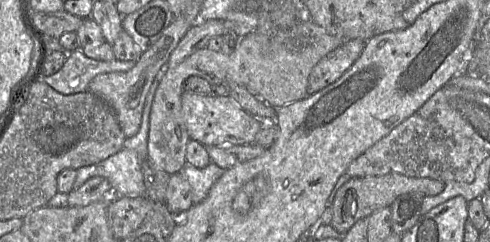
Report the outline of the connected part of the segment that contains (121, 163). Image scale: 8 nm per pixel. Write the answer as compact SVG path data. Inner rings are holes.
M161 70L160 74L154 80L154 82L152 83L148 90L148 93L146 94L146 99L142 112L142 119L138 132L134 136L126 138L122 149L119 150L117 153L109 156L105 160L102 160L96 164L83 166L76 169L76 178L73 183L74 190L77 190L88 179L95 176L101 176L103 178L106 178L112 187L112 195L109 198L145 196L145 185L143 181L143 175L141 172L141 163L143 160L147 159L147 142L150 110L152 108L152 103L154 100L157 87L160 83L161 76L163 74L164 70L163 71Z

